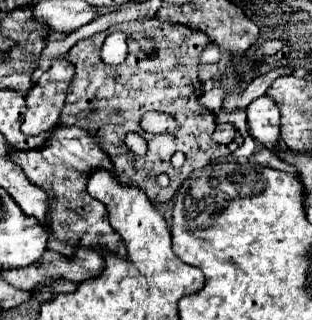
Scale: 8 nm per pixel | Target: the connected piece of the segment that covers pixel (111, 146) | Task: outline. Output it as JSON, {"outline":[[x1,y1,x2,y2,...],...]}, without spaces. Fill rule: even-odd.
{"outline":[[145,18,145,20,115,24,105,32,79,40,65,56,75,66,75,76,73,76,73,82,69,84,67,100,63,106,69,110,61,112,59,124,79,126,95,134,99,146,111,156,115,172,121,178,121,182,139,186,153,202,169,202,173,194,181,188,183,180,193,170,207,166,211,158,229,154,227,146,219,146,211,140,211,132,215,130,213,112,209,112,197,102,201,94,201,80,197,76,197,68,199,68,199,58,207,46,209,46,209,38,205,38,205,34,197,34,197,30,189,30,187,26,169,26,159,18],[117,30,127,34,129,52,123,64,109,66,101,60,101,46,103,46,103,40],[133,32,141,32,145,34,147,40,155,42,155,56,149,56,139,48,137,40,131,38],[151,110,173,116,179,122,179,130,173,134,145,132,141,128,141,118],[127,132,139,132,147,140,149,144,147,156,139,158,127,150,123,142],[177,150,185,152,187,156,181,168,173,168,169,162],[161,172,169,174,167,188,161,188,155,180,157,174]]}

